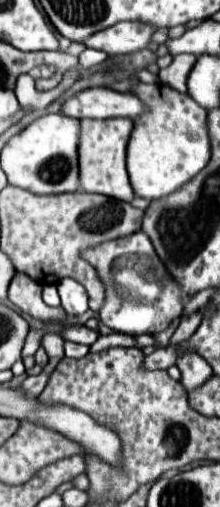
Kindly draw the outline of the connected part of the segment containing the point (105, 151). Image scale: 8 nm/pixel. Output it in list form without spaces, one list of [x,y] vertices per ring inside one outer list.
[[[82,119],[82,135],[78,145],[80,155],[80,191],[102,193],[120,201],[132,201],[134,191],[126,171],[126,147],[134,129],[132,119]]]

